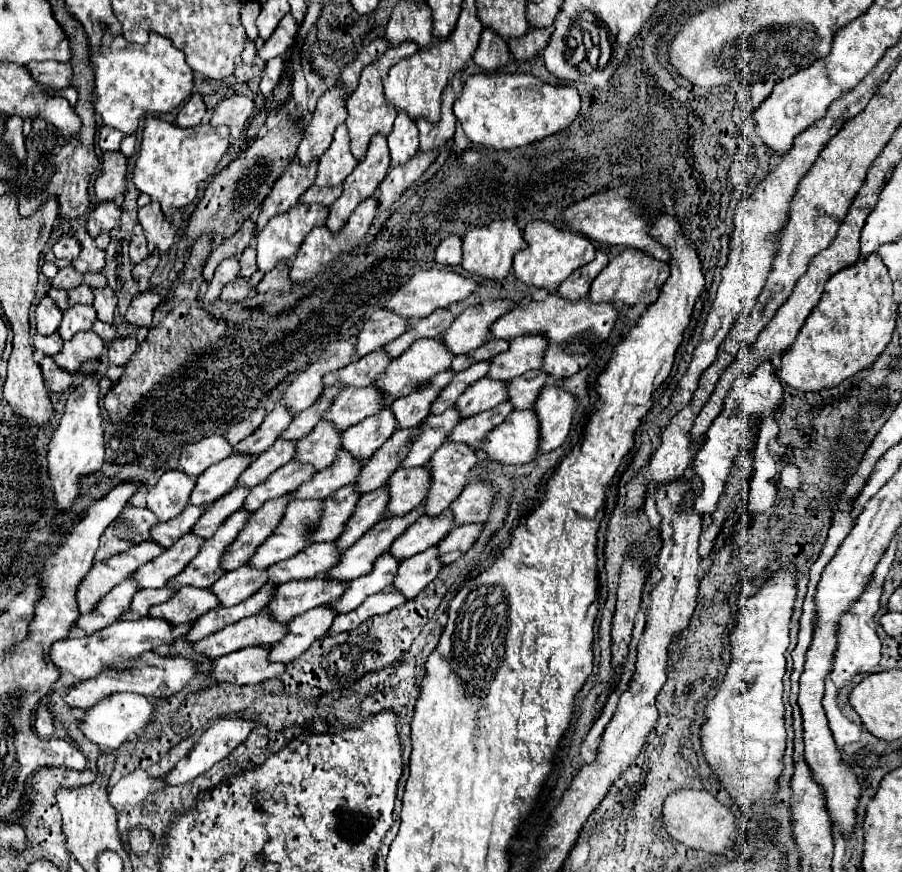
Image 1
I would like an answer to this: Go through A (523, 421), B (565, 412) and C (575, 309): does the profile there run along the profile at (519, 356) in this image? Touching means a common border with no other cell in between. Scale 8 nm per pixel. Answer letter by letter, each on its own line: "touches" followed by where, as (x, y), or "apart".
A: apart
B: apart
C: touches (534, 335)

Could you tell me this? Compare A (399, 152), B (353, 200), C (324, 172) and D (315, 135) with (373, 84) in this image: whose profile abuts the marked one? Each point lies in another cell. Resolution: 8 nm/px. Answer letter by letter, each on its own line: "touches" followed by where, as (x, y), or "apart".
A: touches (392, 125)
B: touches (369, 144)
C: touches (349, 143)
D: touches (346, 109)

